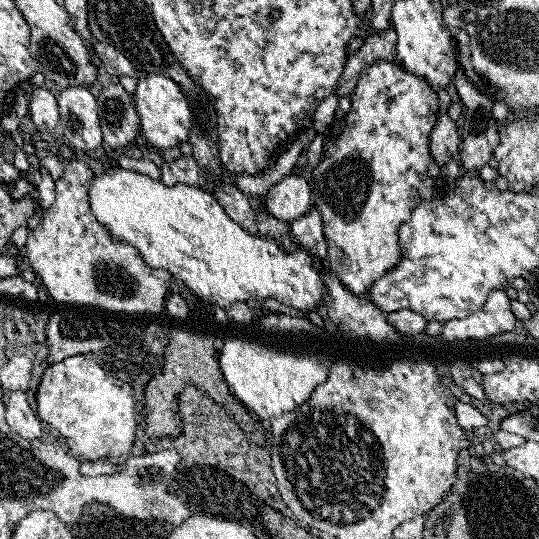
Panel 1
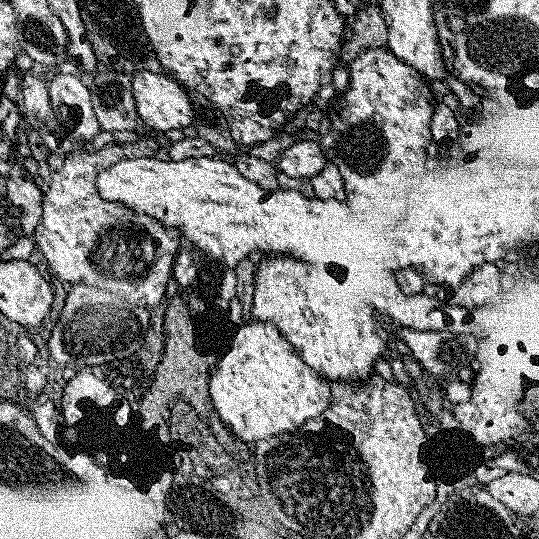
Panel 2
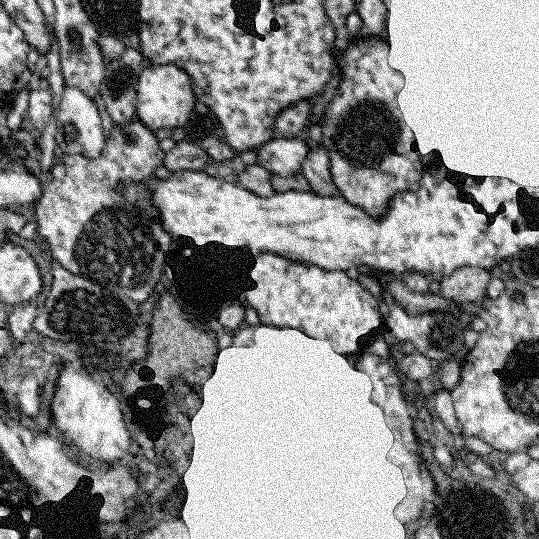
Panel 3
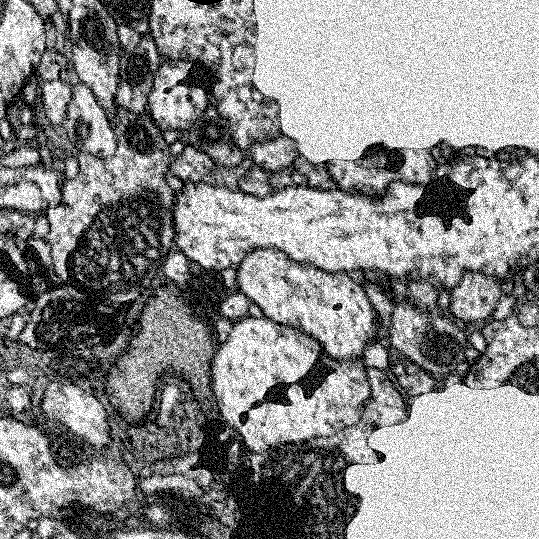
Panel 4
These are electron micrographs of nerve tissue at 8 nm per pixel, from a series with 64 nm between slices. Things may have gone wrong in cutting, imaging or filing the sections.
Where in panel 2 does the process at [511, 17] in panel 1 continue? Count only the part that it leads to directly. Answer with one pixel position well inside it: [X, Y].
[537, 44]

